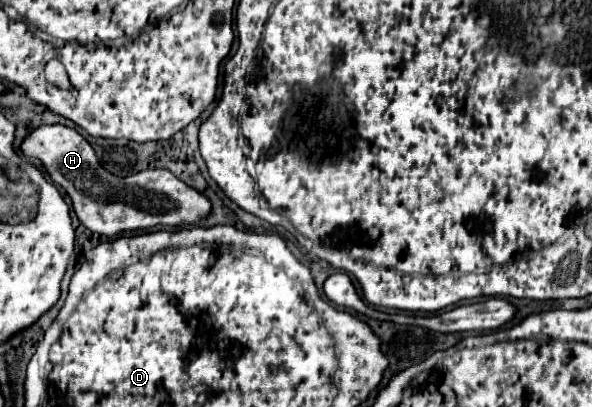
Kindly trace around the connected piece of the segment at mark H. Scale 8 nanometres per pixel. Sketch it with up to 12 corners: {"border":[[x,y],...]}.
{"border":[[66,125],[22,151],[40,159],[80,223],[114,237],[206,217],[168,169],[116,177]]}

